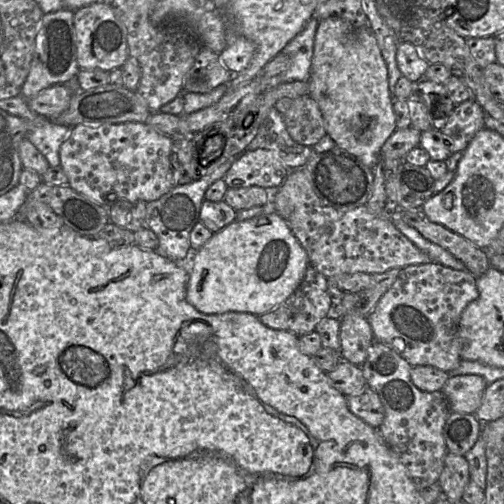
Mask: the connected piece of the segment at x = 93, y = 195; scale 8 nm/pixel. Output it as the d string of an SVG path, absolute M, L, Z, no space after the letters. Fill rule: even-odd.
M145 122L84 123L72 128L70 136L59 150L60 166L74 191L109 208L117 201L150 202L159 199L175 185L170 156L173 139Z

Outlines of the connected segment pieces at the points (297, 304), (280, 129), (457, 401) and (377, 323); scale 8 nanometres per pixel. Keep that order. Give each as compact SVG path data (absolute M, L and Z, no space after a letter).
M309 264L296 290L282 304L258 317L267 327L289 331L300 337L314 331L318 322L332 313L333 298L327 290L327 278Z
M272 107L245 151L260 148L275 151L289 173L289 171L304 167L316 152L326 152L335 146L336 143L328 134L312 147L297 143L288 133L283 115L275 107Z
M450 375L441 391L452 412L475 414L487 386L485 379L479 375Z
M435 262L410 265L400 269L396 280L366 318L375 341L391 347L394 338L404 340L405 348L399 354L412 367L429 365L451 373L461 362L460 354L463 347L460 336L461 314L469 303L477 299L478 295L476 278L468 271L454 270Z

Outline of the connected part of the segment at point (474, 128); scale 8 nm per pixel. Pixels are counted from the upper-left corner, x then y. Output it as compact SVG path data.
M474 100L456 105L440 130L451 154L463 152L478 131L485 127L485 112Z

